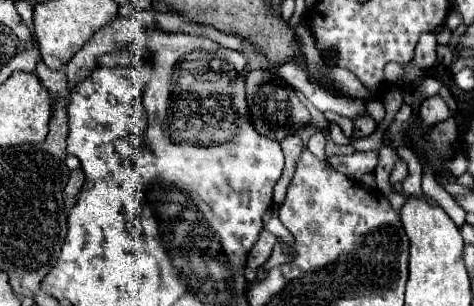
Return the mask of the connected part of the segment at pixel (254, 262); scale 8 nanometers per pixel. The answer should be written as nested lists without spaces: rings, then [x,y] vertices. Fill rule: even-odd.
[[[261,230],[259,240],[255,242],[255,246],[251,248],[251,252],[249,252],[249,256],[247,256],[247,268],[251,268],[251,270],[261,268],[261,266],[269,260],[275,244],[279,244],[279,238],[275,238],[275,236],[269,234],[267,230]]]

